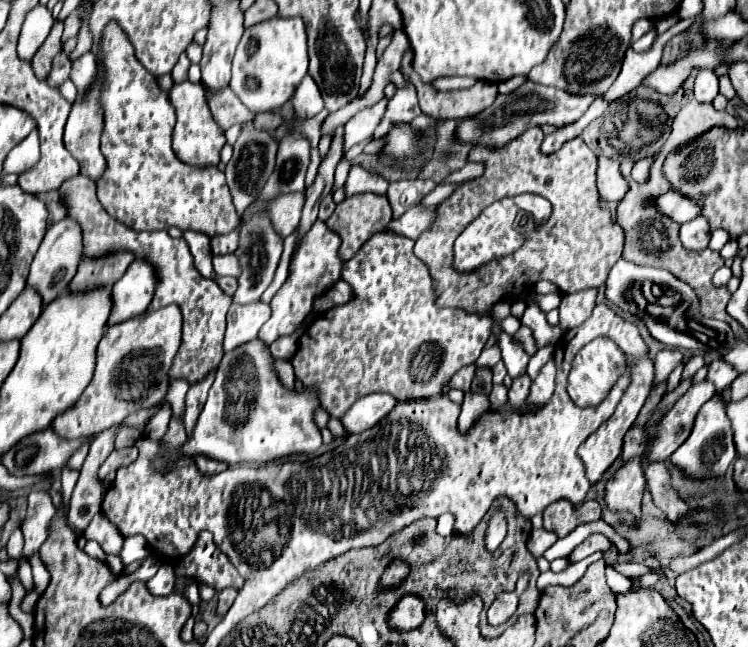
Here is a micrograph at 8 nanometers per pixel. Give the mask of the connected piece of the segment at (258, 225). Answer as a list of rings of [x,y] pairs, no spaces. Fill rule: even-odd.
[[[254,216],[250,222],[242,226],[240,246],[236,250],[236,256],[240,258],[240,266],[242,266],[242,276],[238,278],[238,290],[234,294],[236,304],[252,304],[260,300],[262,292],[270,286],[274,278],[280,254],[282,254],[282,238],[272,230],[266,216]]]

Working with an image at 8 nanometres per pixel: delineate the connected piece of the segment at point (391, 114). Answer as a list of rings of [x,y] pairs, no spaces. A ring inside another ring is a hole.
[[[406,86],[406,88],[398,88],[396,94],[390,98],[388,102],[388,110],[384,112],[384,118],[380,120],[376,132],[374,132],[374,138],[382,138],[390,132],[390,128],[394,124],[400,124],[400,122],[410,122],[414,120],[416,116],[420,116],[422,110],[418,106],[418,98],[416,98],[416,90],[412,86]]]

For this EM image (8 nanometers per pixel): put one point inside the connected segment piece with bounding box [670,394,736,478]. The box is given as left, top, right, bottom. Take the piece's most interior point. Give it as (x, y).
(707, 453)

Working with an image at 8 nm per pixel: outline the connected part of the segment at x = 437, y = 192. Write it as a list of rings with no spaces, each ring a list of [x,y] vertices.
[[[438,184],[430,194],[426,194],[426,198],[422,198],[422,206],[434,206],[434,204],[438,204],[438,202],[442,202],[442,200],[446,200],[454,190],[456,190],[458,186],[456,184]]]

